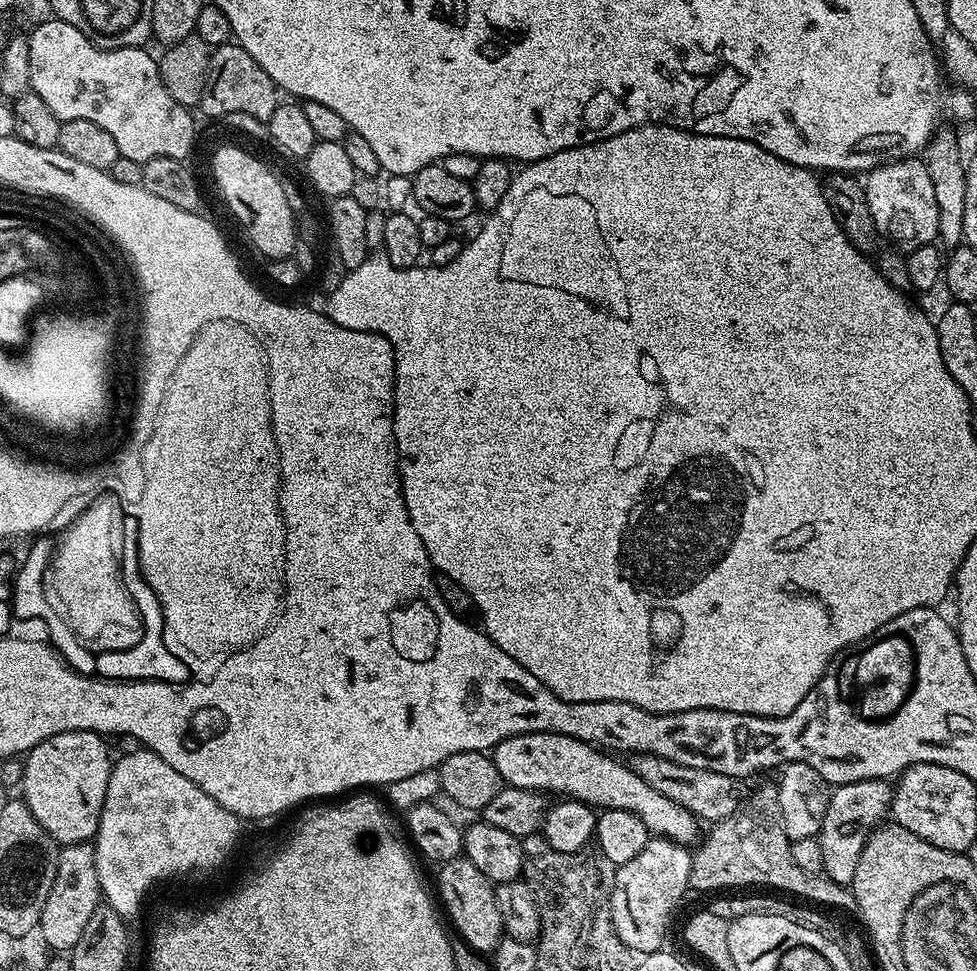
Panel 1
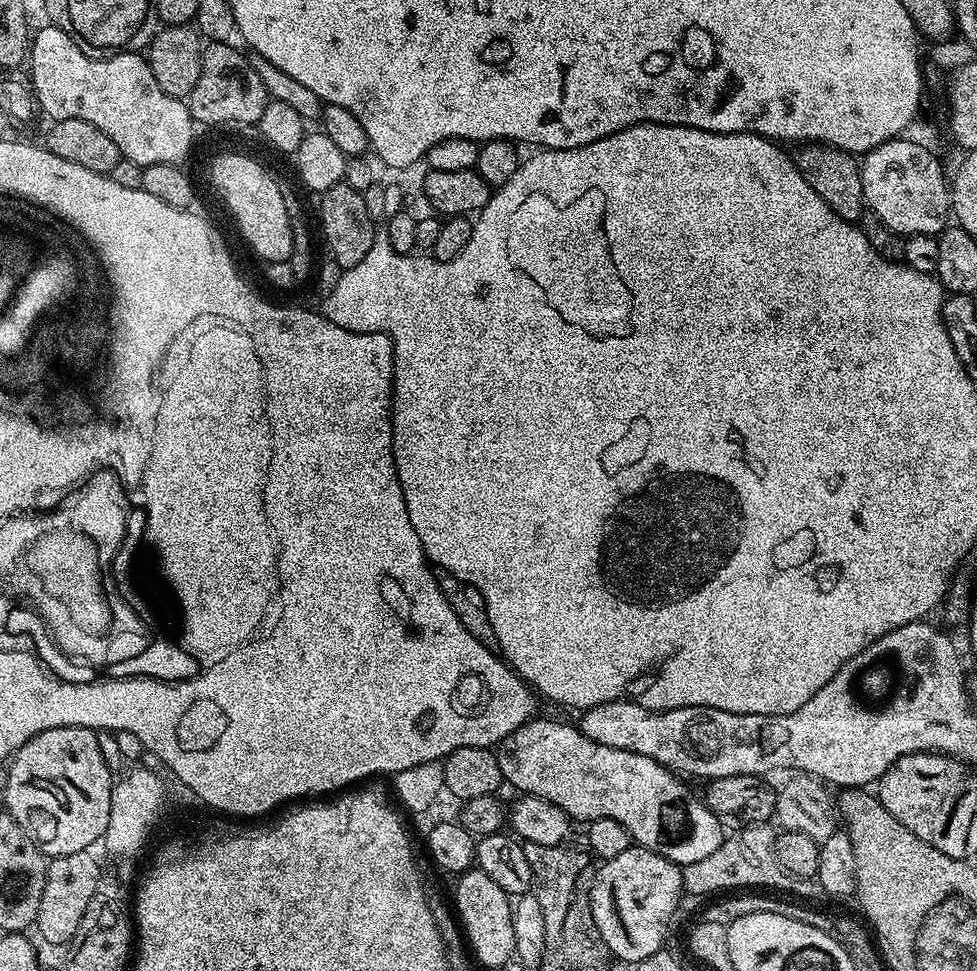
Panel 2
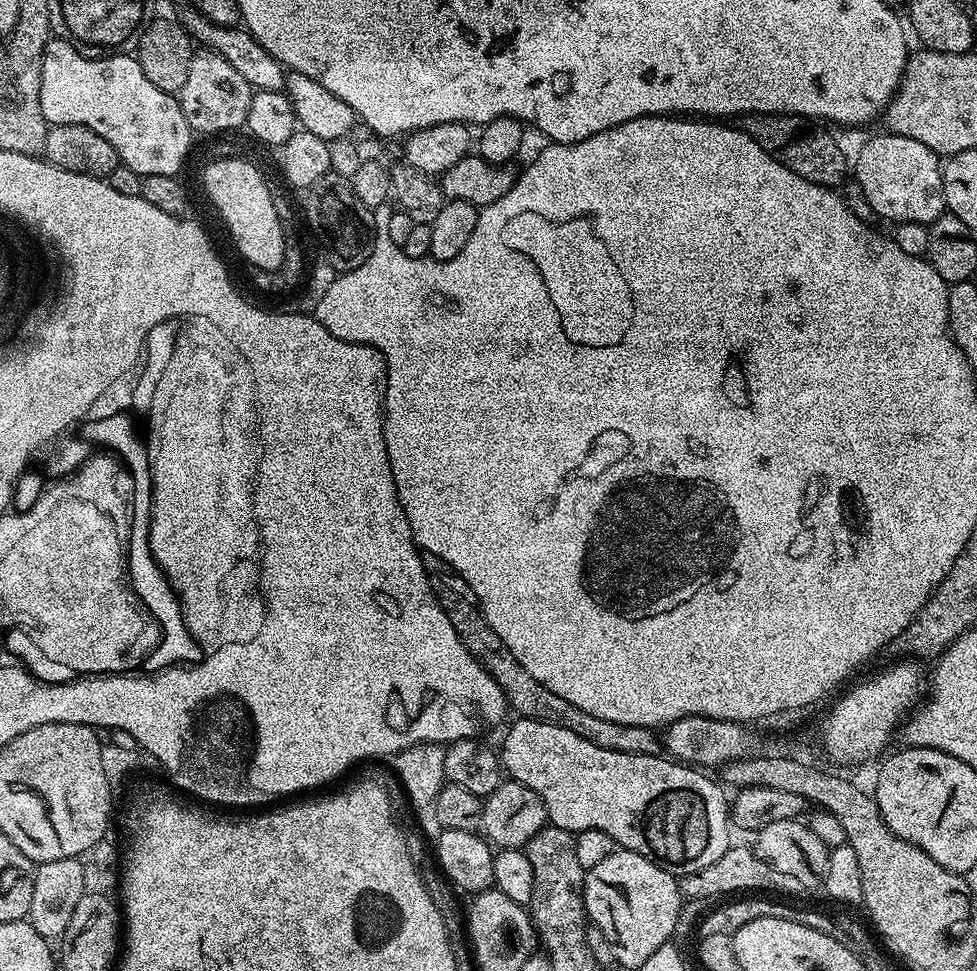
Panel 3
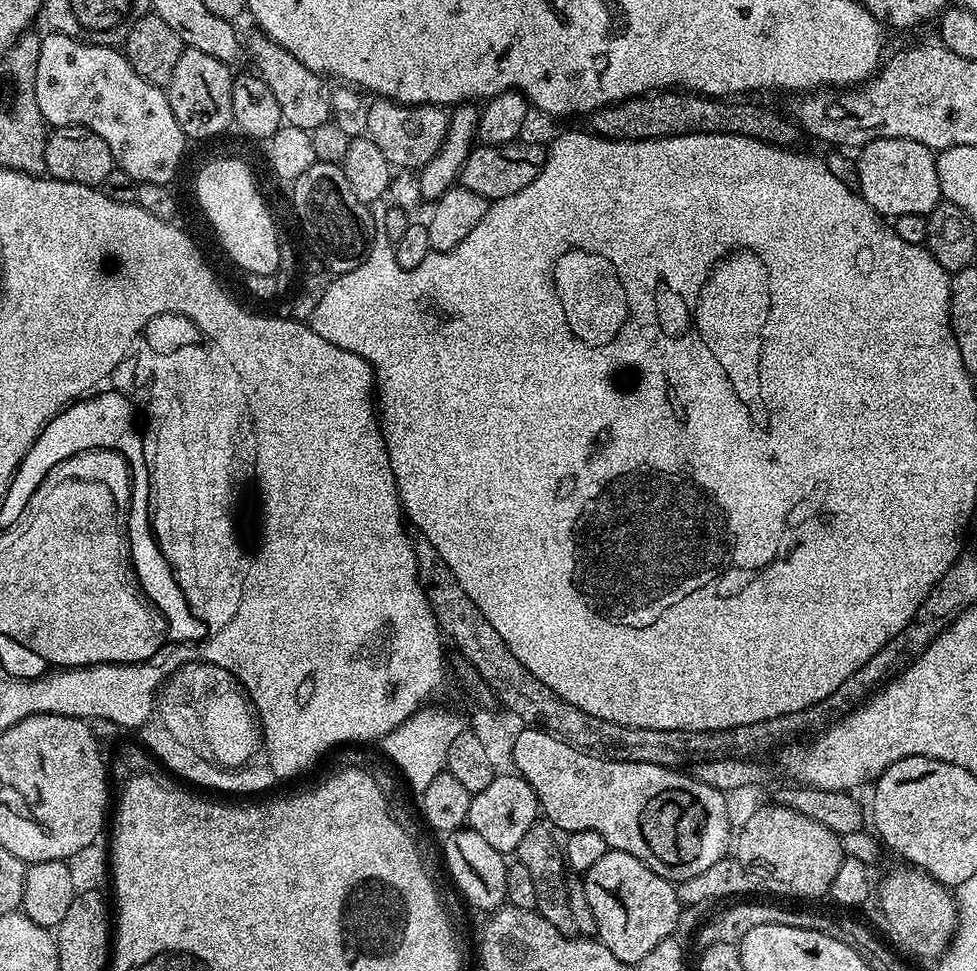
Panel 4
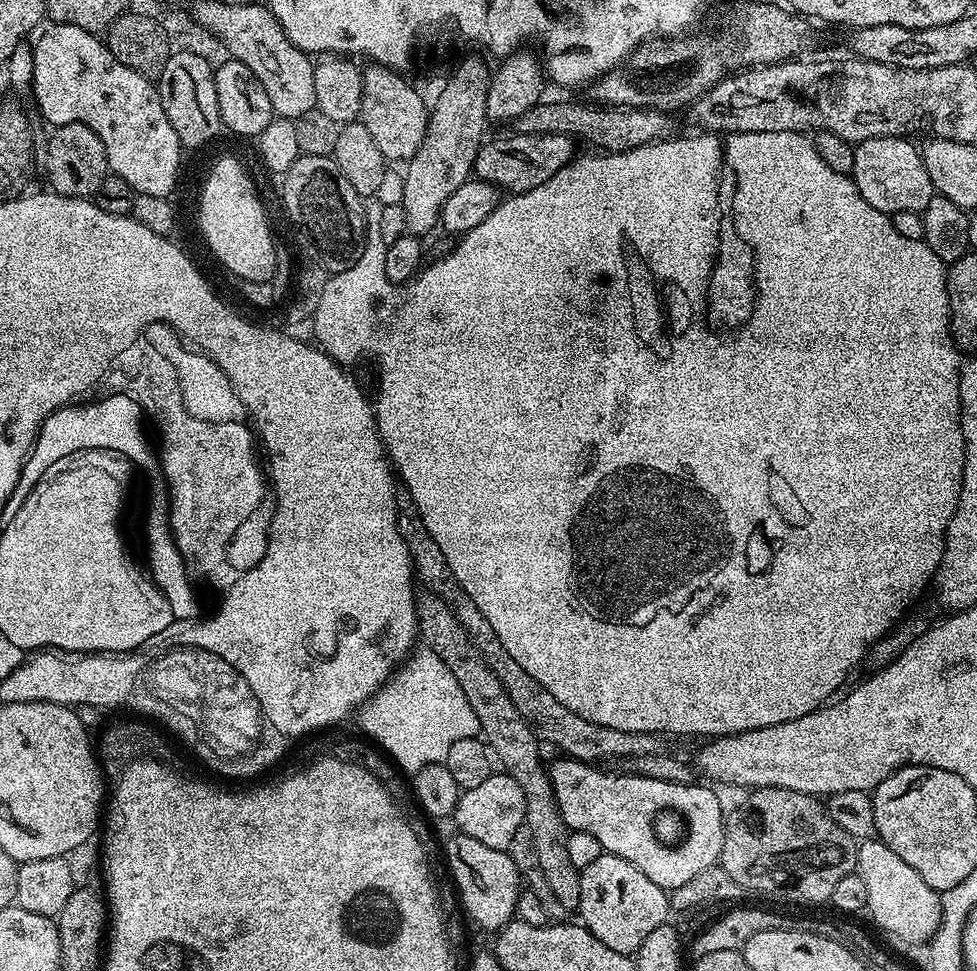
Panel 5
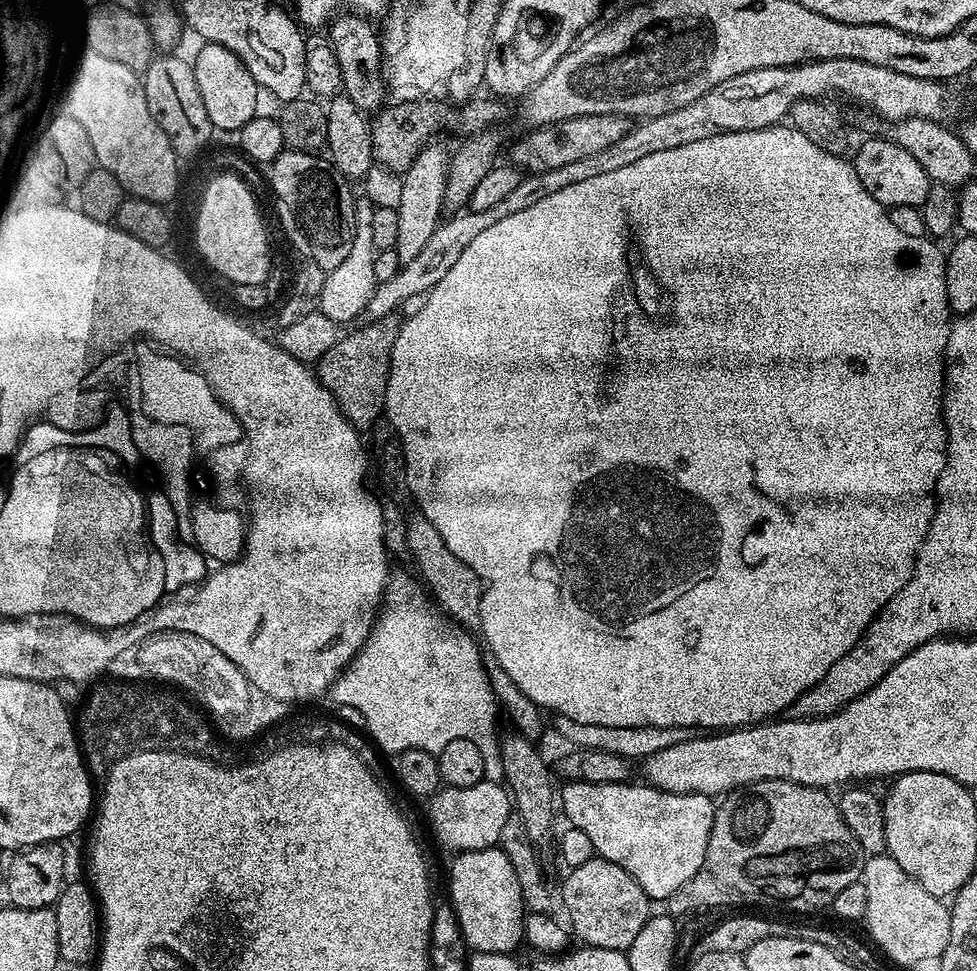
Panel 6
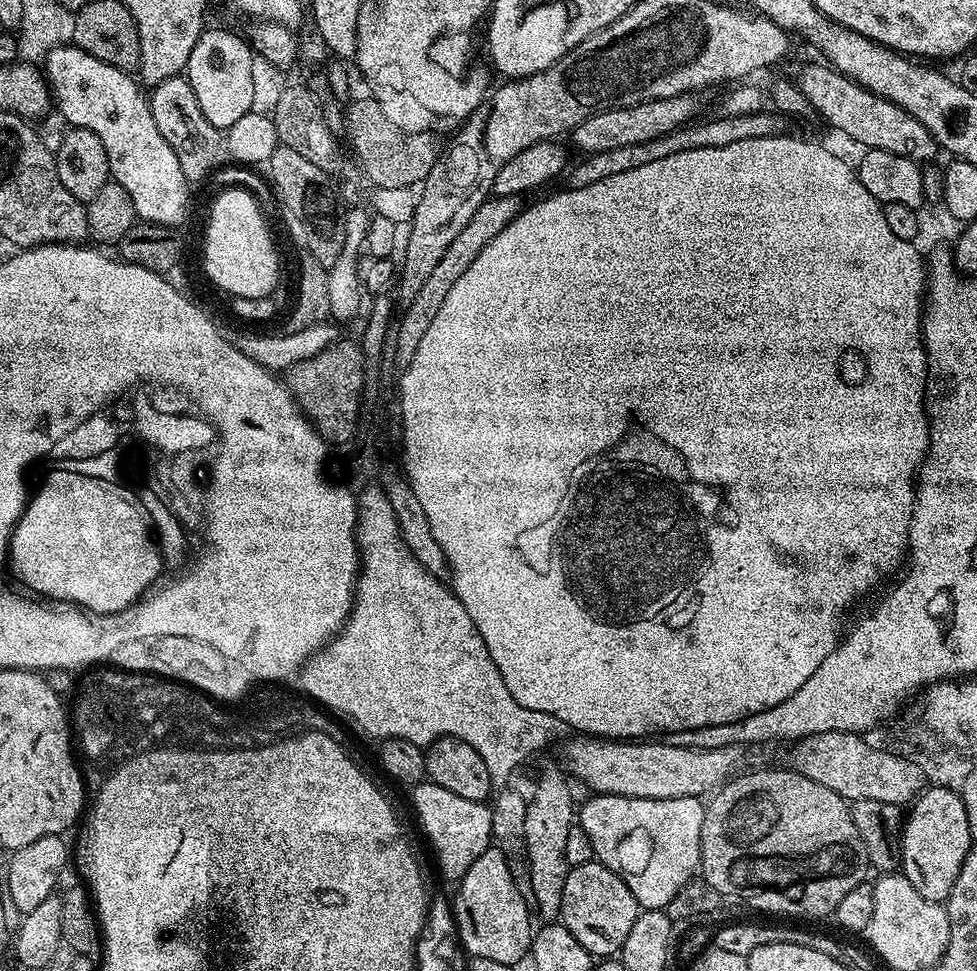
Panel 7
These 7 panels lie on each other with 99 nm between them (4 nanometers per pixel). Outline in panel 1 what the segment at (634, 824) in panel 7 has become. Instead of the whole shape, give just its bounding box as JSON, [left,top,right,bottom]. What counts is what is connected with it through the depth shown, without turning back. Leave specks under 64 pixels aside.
[490,732,701,846]

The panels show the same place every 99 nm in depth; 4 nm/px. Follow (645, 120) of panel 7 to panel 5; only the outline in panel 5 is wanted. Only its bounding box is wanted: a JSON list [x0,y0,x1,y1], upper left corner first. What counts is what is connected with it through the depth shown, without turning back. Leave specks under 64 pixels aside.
[474,134,578,194]

